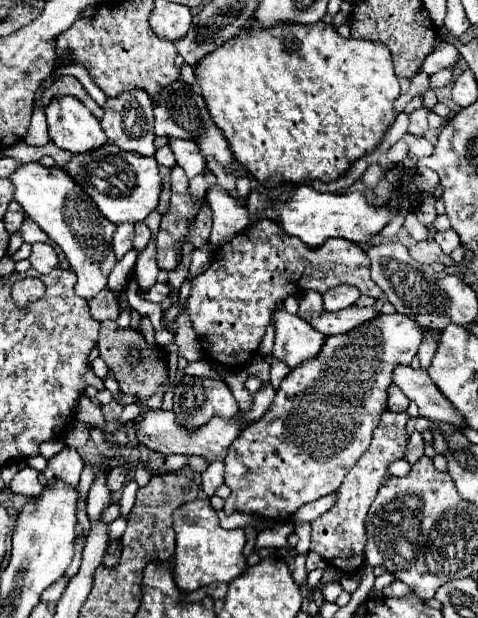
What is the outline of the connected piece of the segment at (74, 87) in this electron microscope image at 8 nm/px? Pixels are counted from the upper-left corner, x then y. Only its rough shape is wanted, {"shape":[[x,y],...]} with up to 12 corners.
{"shape":[[62,76],[44,90],[46,108],[62,96],[76,96],[98,120],[104,110],[74,76]]}

